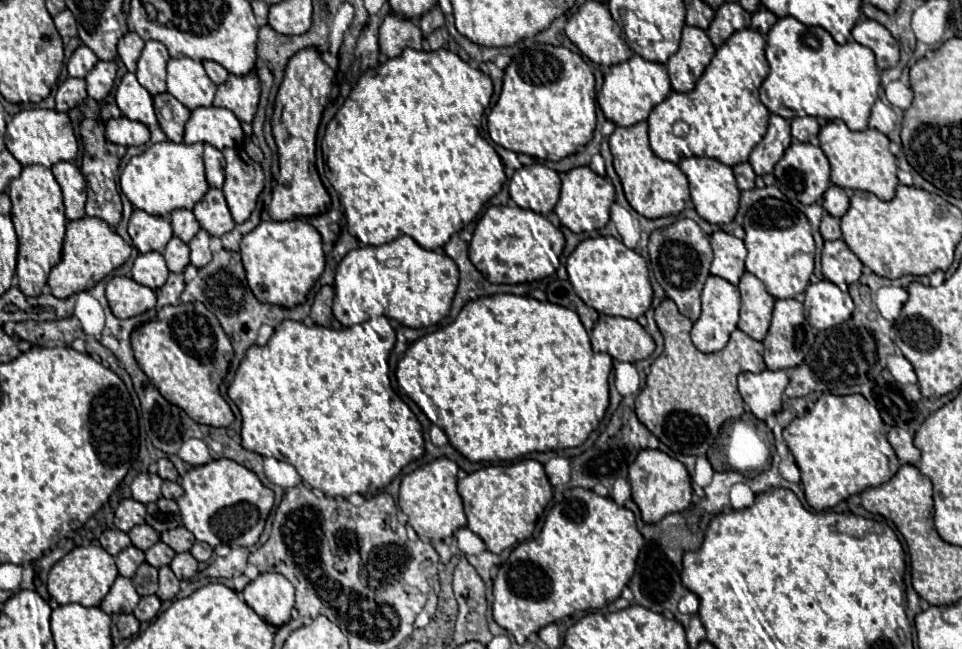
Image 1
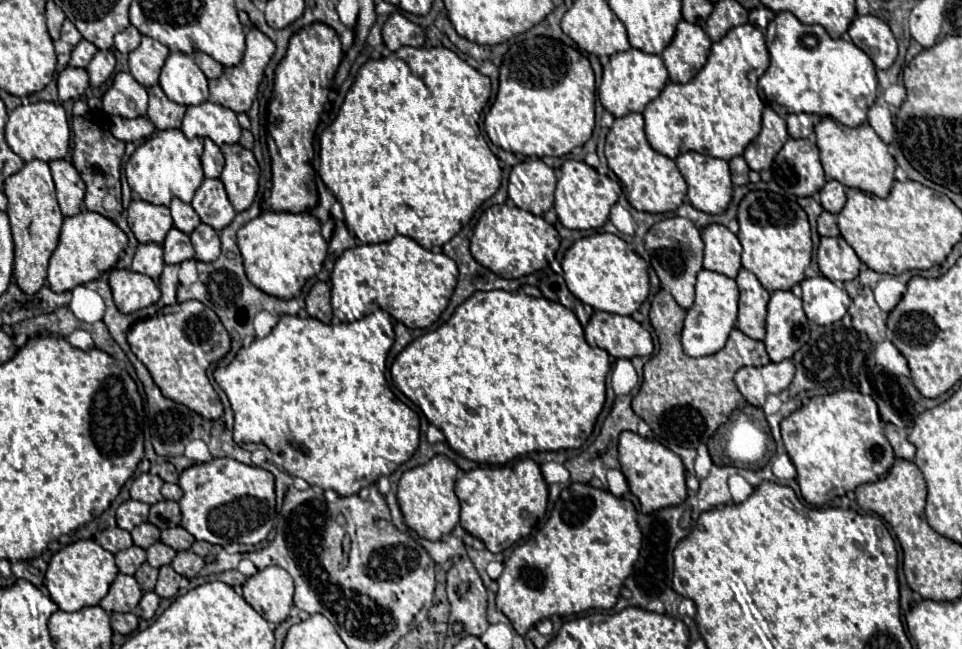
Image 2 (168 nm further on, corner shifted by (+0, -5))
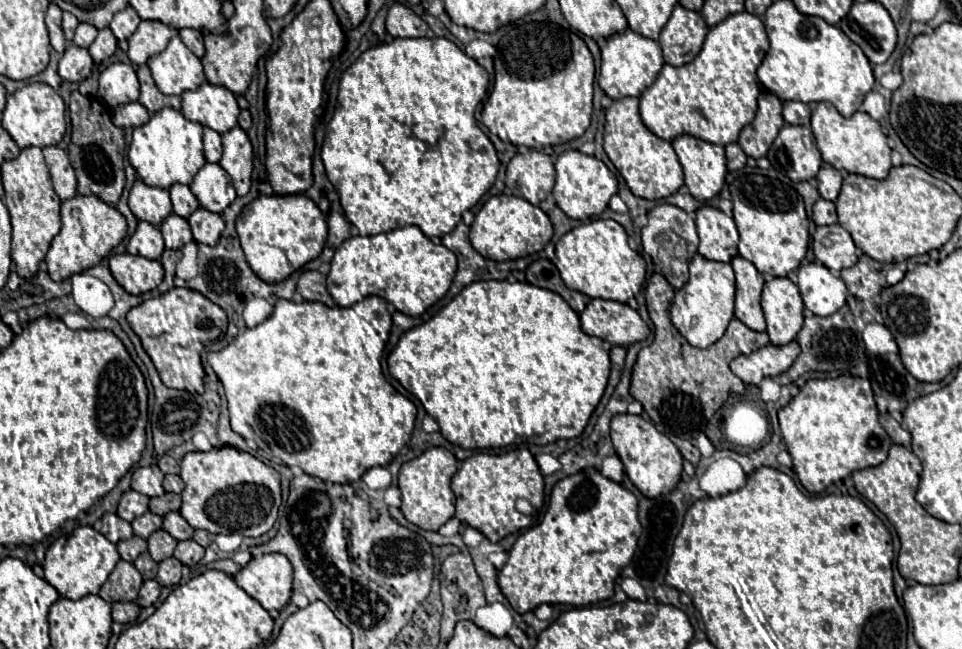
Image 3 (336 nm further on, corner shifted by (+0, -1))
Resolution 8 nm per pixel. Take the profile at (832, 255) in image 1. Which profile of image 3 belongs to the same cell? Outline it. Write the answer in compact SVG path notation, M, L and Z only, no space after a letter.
M840 225L818 227L812 237L812 249L816 259L824 263L830 271L854 267L858 261L854 241L850 233Z

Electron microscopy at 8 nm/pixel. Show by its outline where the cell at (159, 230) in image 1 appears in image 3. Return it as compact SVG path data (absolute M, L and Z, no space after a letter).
M140 179L134 183L130 191L128 207L138 221L148 221L154 227L160 227L162 221L172 213L168 191L158 187L148 187Z

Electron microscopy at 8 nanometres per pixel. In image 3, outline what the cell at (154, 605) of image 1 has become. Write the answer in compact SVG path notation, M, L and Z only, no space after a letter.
M152 579L152 581L144 581L142 587L140 587L140 593L138 593L138 599L136 599L136 605L140 607L150 607L158 601L160 597L160 585Z

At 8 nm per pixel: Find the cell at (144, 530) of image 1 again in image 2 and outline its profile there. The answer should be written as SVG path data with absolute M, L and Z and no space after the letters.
M142 523L140 527L132 529L132 541L134 541L134 545L148 549L156 541L160 541L160 529L152 523Z

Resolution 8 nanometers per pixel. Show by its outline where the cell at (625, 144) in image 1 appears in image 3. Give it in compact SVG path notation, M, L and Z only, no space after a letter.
M624 97L612 103L606 111L606 127L604 127L604 151L626 179L630 191L642 199L666 199L674 195L684 185L682 165L672 149L672 145L652 131L648 131L638 113L638 99Z

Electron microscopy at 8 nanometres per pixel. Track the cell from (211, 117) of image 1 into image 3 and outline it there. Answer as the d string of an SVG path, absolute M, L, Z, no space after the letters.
M204 83L196 91L182 93L182 115L188 121L196 121L216 133L226 133L238 125L236 97L218 85Z

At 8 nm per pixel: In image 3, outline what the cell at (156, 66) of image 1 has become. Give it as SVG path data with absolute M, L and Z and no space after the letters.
M140 21L136 33L132 35L132 39L128 39L128 57L132 65L134 67L146 65L148 59L156 57L168 47L174 35L176 31L172 31L170 27L164 27L164 23Z

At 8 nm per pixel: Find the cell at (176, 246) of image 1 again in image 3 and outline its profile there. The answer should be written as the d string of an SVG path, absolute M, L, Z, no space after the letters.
M172 213L162 225L160 231L166 241L166 249L182 249L186 243L192 241L192 231L186 219L180 219L176 213Z

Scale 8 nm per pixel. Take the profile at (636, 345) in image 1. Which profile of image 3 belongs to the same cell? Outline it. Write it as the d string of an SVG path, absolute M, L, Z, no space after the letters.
M592 299L584 313L580 313L580 321L588 335L608 341L610 345L628 347L632 343L646 341L650 335L642 317L624 303Z

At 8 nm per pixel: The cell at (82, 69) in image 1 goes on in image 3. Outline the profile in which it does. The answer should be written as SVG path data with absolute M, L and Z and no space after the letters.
M80 23L80 25L78 25L78 29L76 29L74 45L88 49L88 47L92 45L92 41L96 39L96 35L98 35L96 27L92 27L92 25L88 25L88 23Z

